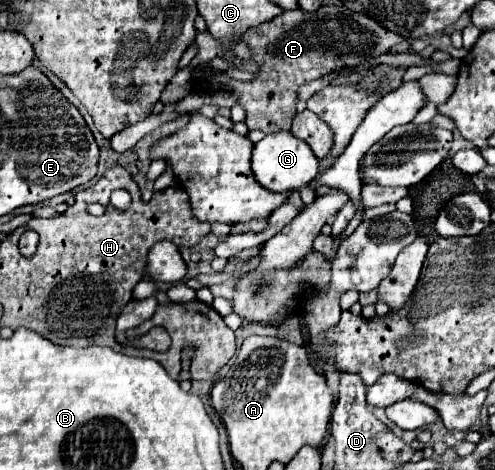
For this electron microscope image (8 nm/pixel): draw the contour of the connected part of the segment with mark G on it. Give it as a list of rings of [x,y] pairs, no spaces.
[[[278,132],[278,134],[266,134],[264,140],[254,144],[252,150],[252,172],[256,182],[270,190],[270,192],[288,192],[288,190],[300,190],[302,186],[310,184],[318,174],[318,158],[312,154],[310,146],[298,138],[294,138],[290,132]]]

